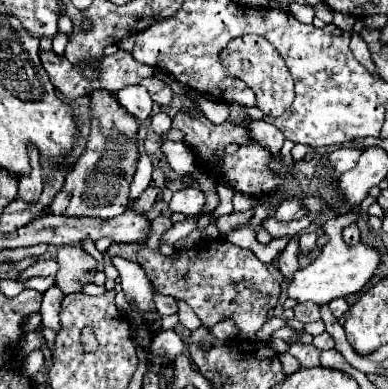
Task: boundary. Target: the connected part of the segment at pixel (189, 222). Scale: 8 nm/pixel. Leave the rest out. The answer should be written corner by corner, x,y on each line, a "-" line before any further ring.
189,216
185,222
179,222
175,226
171,226
163,236
161,236
161,242
167,242
167,244
175,244
177,240
185,238
187,234
191,234
195,230
195,224
197,224
197,216

